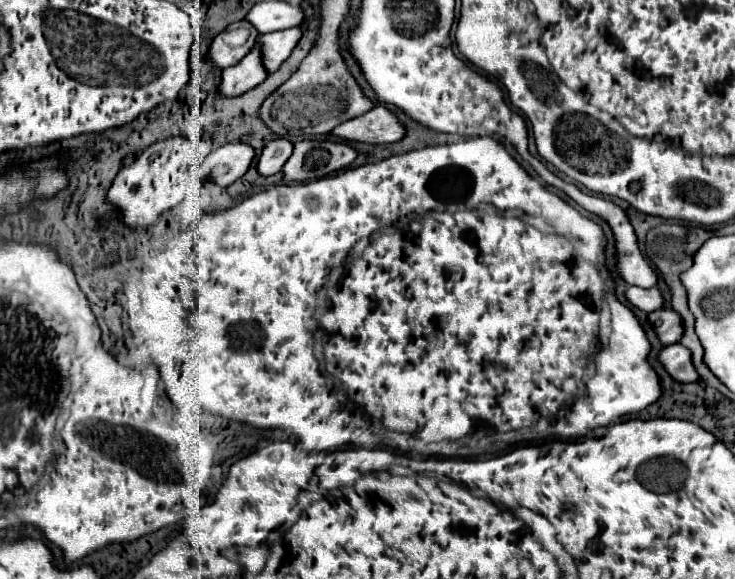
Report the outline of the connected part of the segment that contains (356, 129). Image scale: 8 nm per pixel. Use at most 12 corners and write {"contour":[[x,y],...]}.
{"contour":[[385,106],[333,130],[347,142],[399,142],[407,130]]}

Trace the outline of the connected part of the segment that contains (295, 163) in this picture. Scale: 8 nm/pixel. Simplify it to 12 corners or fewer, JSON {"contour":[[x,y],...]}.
{"contour":[[331,138],[301,140],[283,166],[291,182],[347,168],[357,150]]}

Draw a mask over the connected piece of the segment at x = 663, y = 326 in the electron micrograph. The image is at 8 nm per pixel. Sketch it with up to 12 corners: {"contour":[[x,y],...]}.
{"contour":[[671,308],[651,312],[649,322],[665,346],[683,336],[683,318]]}

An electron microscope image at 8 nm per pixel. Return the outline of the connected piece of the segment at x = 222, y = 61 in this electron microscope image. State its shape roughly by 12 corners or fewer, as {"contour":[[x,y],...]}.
{"contour":[[247,20],[239,24],[251,30],[247,44],[231,48],[217,36],[209,48],[211,64],[235,66],[255,46],[259,32]]}

